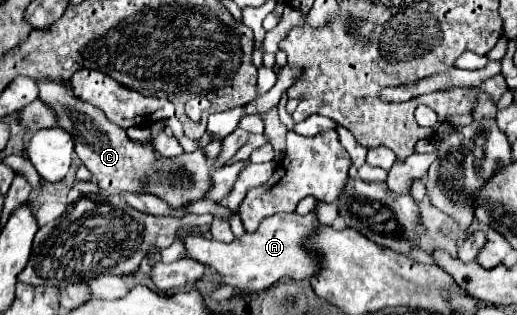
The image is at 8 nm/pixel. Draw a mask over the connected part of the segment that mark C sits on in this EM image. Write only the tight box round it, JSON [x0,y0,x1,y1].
[38,82,212,208]

